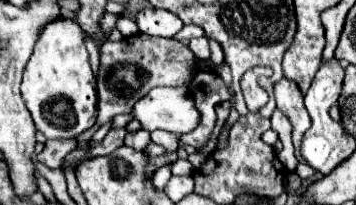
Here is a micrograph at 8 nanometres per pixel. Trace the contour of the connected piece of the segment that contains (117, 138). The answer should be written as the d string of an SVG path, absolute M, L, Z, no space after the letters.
M111 129L111 131L107 133L107 137L105 137L105 139L99 143L99 147L91 147L91 149L89 149L87 159L91 159L91 157L101 157L101 155L109 155L109 153L113 153L115 149L119 149L119 147L123 145L125 135L127 135L127 129Z

